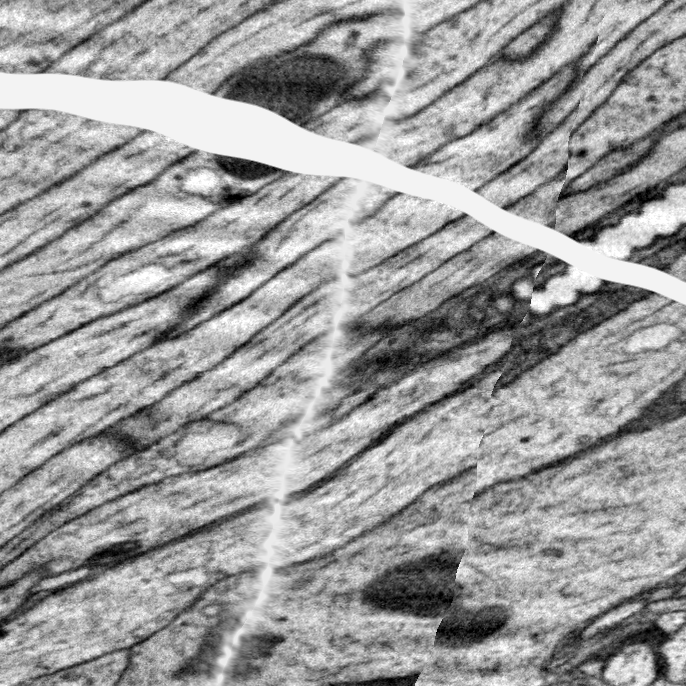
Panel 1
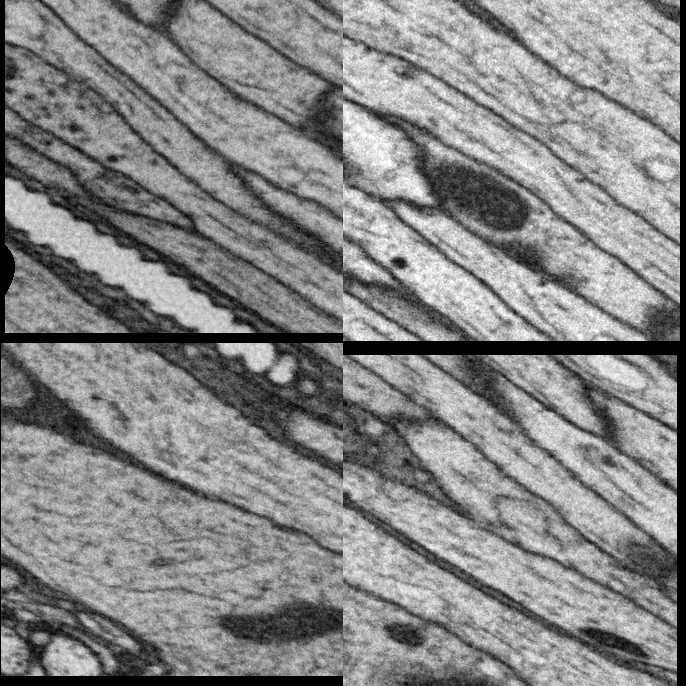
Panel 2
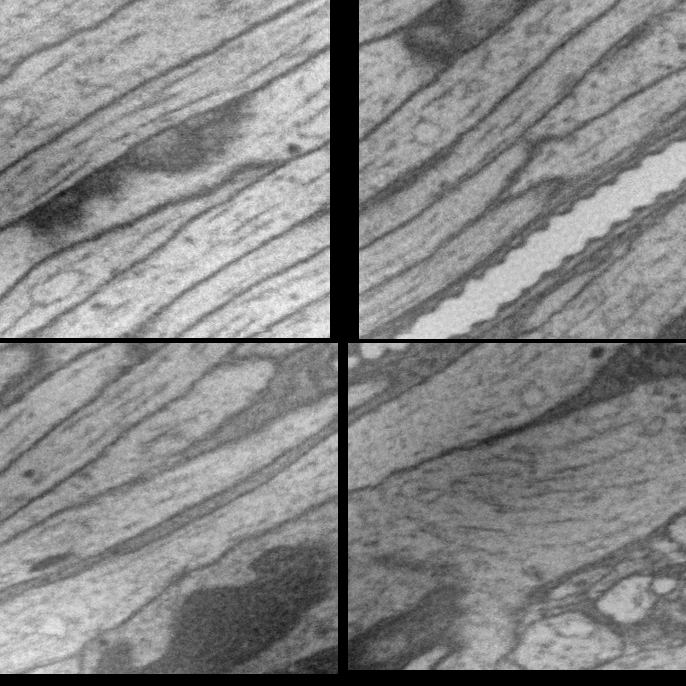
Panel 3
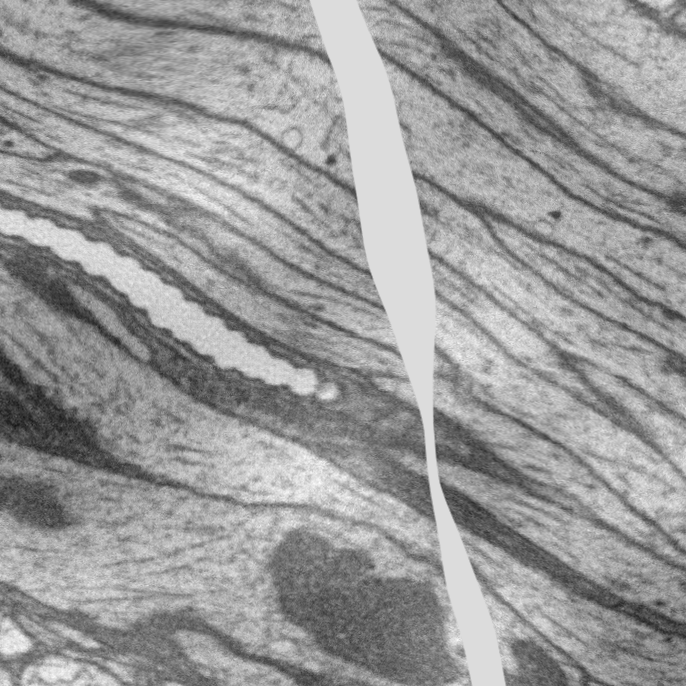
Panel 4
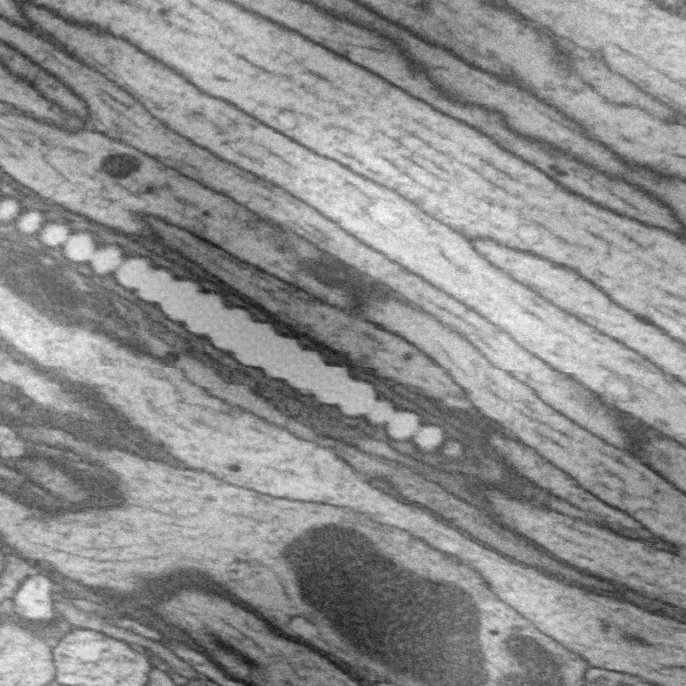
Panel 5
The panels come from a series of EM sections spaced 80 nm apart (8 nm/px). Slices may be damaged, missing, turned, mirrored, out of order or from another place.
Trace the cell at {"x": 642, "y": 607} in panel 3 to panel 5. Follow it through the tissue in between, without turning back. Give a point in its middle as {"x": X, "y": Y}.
{"x": 34, "y": 602}

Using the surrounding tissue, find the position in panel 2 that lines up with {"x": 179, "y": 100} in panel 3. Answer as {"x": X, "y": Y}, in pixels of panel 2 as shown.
{"x": 503, "y": 154}

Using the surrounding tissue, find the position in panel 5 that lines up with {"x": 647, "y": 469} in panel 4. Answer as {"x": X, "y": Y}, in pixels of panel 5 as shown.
{"x": 595, "y": 456}

